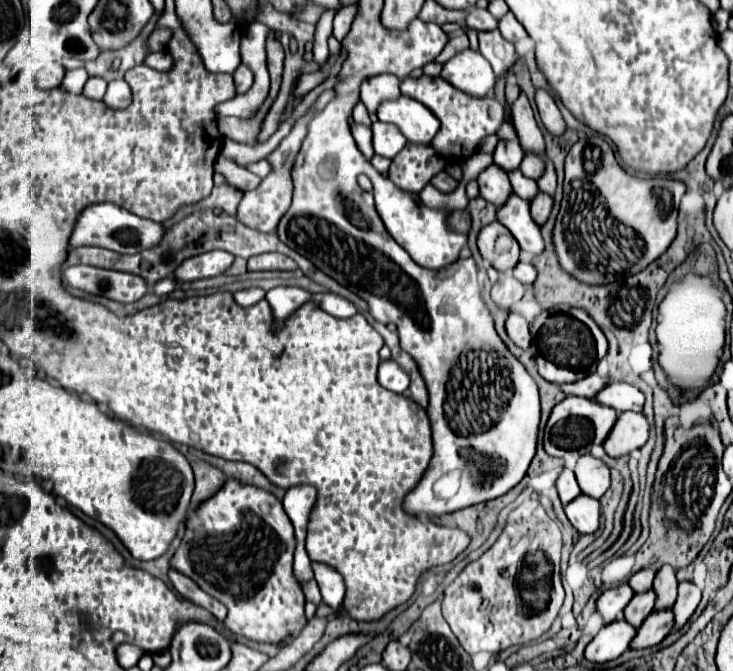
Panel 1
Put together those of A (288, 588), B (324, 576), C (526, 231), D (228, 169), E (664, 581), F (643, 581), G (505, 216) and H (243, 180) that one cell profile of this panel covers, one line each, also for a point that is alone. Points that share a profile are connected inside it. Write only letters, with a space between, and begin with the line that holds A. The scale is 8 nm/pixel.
A
B
C G
D H
E
F

